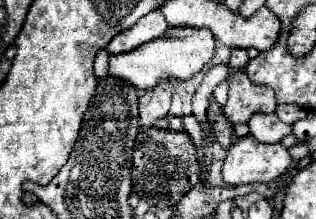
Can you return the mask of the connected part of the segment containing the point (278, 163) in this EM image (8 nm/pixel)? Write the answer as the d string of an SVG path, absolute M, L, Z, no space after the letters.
M251 134L239 138L227 150L223 162L223 180L229 186L271 182L287 172L291 156L281 144L257 142Z

